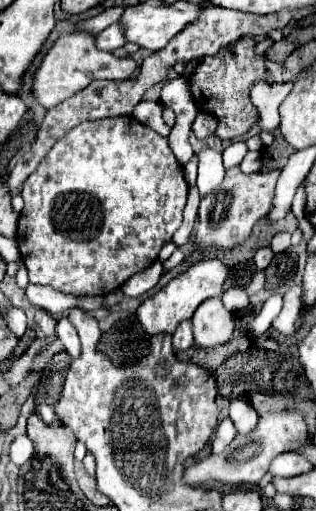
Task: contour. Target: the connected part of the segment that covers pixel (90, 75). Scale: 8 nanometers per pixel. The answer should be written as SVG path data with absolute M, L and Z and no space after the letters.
M62 34L54 46L42 58L34 72L30 94L44 108L54 108L78 90L86 88L94 80L126 80L136 70L136 62L130 58L114 58L110 52L96 50L94 36L90 34Z

